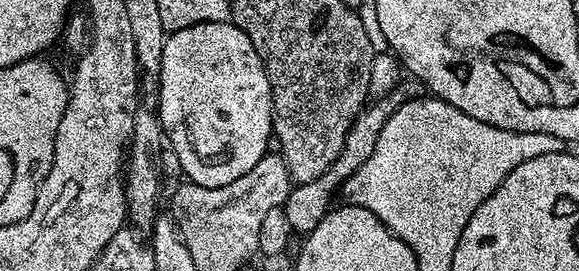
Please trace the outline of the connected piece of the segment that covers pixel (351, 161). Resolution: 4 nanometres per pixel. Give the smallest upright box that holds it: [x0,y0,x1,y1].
[283,84,409,236]

